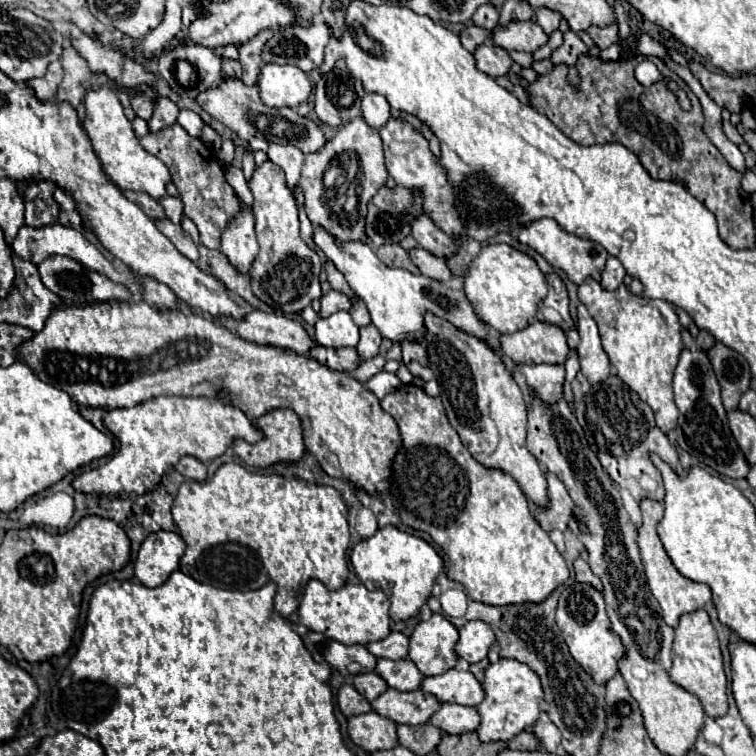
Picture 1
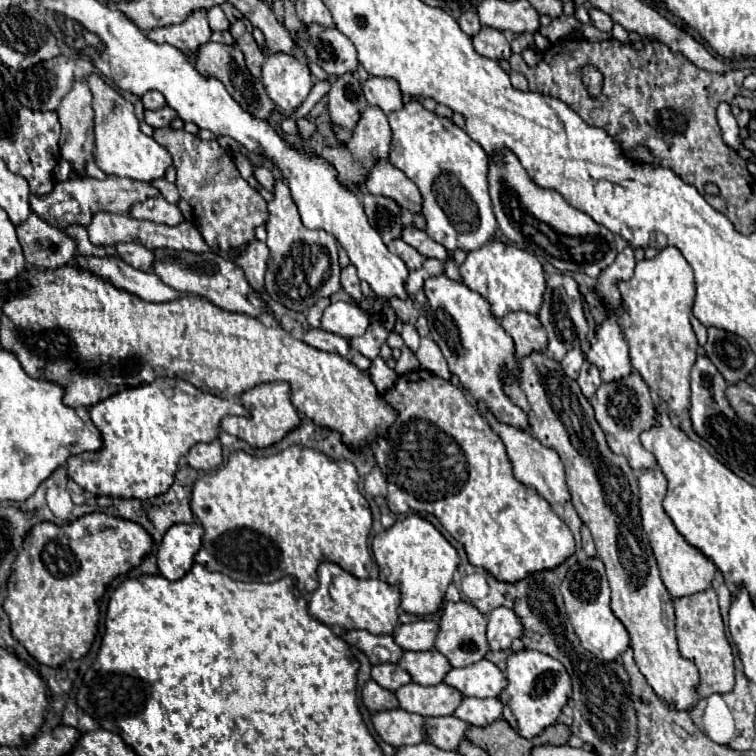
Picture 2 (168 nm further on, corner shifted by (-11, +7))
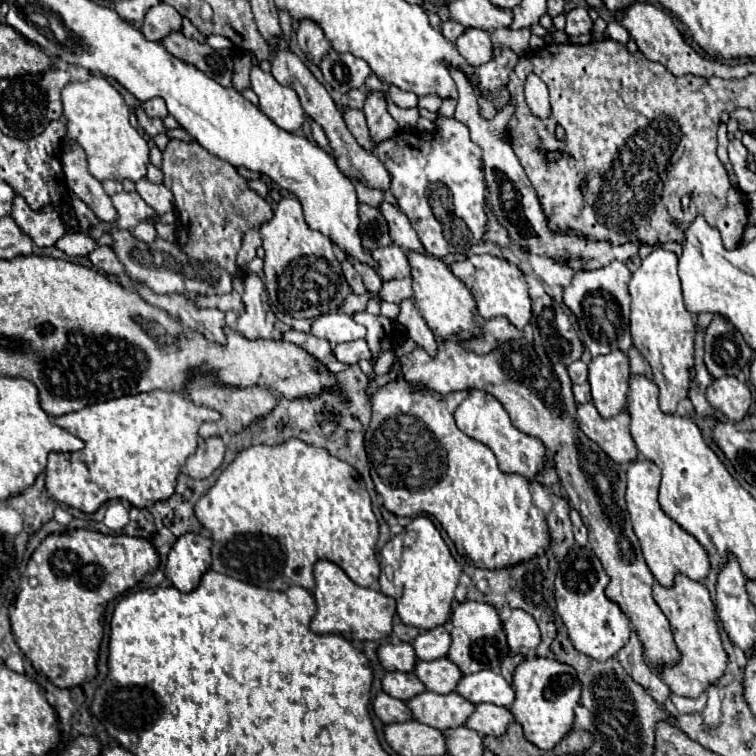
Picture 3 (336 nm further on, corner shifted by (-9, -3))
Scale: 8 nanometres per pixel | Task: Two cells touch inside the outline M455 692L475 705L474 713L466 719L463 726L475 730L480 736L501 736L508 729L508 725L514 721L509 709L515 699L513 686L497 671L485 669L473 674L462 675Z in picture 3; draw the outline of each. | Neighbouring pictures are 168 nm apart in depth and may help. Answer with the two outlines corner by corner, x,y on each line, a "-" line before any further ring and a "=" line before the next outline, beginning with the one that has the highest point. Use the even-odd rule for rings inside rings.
488,669
462,675
455,692
474,705
488,703
509,708
515,699
513,686
499,672
=
475,704
475,710
463,726
478,732
480,736
501,736
508,729
508,725
514,721
509,708
496,706
496,704

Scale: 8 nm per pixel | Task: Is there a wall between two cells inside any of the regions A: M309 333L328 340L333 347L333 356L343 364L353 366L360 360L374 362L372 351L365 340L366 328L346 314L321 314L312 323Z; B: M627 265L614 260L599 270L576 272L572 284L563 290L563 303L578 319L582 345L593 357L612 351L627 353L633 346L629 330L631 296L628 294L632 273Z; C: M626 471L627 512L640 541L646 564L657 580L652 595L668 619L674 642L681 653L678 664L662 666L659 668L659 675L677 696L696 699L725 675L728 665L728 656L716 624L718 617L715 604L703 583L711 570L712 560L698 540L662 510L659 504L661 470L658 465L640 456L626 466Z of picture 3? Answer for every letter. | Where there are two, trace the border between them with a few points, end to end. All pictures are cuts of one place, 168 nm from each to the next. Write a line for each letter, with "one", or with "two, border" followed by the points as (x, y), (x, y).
A: two, border (364, 339), (358, 338), (340, 342), (333, 347)
B: one
C: two, border (702, 582), (691, 579), (683, 574), (678, 574), (671, 587), (664, 587), (656, 583)

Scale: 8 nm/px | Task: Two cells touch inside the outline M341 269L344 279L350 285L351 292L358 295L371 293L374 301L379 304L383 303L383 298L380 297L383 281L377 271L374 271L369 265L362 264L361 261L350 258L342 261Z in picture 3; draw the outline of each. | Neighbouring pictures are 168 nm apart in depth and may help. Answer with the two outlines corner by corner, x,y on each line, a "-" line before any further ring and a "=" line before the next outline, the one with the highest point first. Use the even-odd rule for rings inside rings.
350,258
342,261
341,269
344,279
350,285
351,292
354,292
354,294
358,295
367,292
366,287
364,287
362,277
358,275
358,271
356,271
354,266
351,264
=
350,259
350,261
355,270
358,271
358,275
362,277
367,292
373,295
374,301
377,301
379,304
383,303
383,298
380,297
380,291
383,286
382,277
373,268
370,268
369,265
364,265
361,261
354,259

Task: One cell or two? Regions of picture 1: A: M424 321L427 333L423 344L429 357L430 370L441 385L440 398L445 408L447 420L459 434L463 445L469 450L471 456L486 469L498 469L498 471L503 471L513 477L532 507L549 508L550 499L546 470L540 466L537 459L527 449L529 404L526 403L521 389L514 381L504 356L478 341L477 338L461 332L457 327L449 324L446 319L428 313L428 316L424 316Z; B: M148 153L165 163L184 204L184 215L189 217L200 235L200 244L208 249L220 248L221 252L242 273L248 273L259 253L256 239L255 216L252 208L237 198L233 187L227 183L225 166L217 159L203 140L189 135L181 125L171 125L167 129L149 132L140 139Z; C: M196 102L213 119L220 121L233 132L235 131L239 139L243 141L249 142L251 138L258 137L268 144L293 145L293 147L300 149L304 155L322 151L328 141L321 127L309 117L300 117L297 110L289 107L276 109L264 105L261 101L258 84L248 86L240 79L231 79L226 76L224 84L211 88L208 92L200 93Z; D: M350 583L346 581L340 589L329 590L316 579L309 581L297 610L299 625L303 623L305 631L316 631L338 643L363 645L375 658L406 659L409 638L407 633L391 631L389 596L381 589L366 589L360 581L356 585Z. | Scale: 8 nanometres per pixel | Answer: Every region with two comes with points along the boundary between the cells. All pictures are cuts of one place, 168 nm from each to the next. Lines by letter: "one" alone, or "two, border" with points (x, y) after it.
A: one
B: two, border (240, 201), (238, 203), (239, 208), (222, 231), (219, 241), (220, 247)
C: one
D: two, border (391, 631), (386, 637), (372, 640), (363, 645)

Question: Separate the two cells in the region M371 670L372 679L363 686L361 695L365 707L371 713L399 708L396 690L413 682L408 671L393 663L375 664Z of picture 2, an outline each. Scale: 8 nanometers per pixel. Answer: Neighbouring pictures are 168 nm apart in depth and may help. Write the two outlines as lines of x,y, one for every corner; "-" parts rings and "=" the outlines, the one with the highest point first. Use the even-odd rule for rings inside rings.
375,664
371,670
372,680
393,693
396,693
396,690
399,690
404,684
413,682
408,671
403,670
398,664
=
372,679
363,686
361,699
371,713
399,708
395,693
382,688

